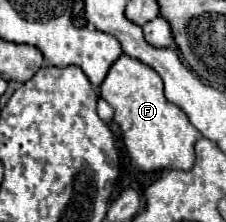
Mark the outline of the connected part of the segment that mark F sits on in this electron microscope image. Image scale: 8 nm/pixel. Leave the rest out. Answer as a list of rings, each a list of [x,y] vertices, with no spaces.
[[[123,53],[105,75],[99,87],[99,97],[115,109],[115,123],[121,127],[127,155],[135,167],[141,171],[155,171],[161,167],[187,171],[193,167],[193,143],[201,135],[187,115],[165,99],[163,81],[155,69]]]

